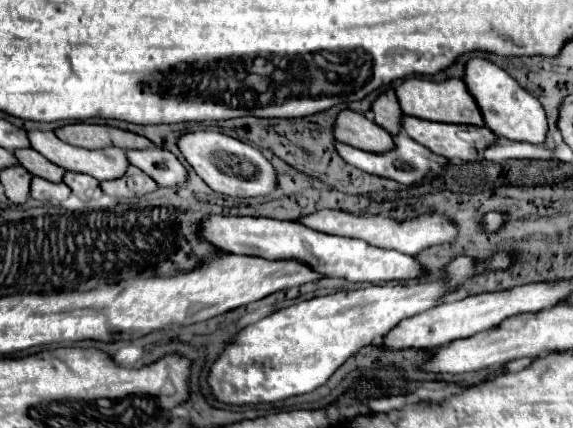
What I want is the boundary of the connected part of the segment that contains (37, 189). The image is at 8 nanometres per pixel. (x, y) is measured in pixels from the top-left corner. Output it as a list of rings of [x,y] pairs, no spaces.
[[[33,176],[33,180],[31,180],[29,196],[35,200],[57,200],[57,202],[61,202],[69,194],[71,194],[71,190],[63,182],[55,184],[55,182],[47,182],[43,178],[37,178],[37,176]]]

